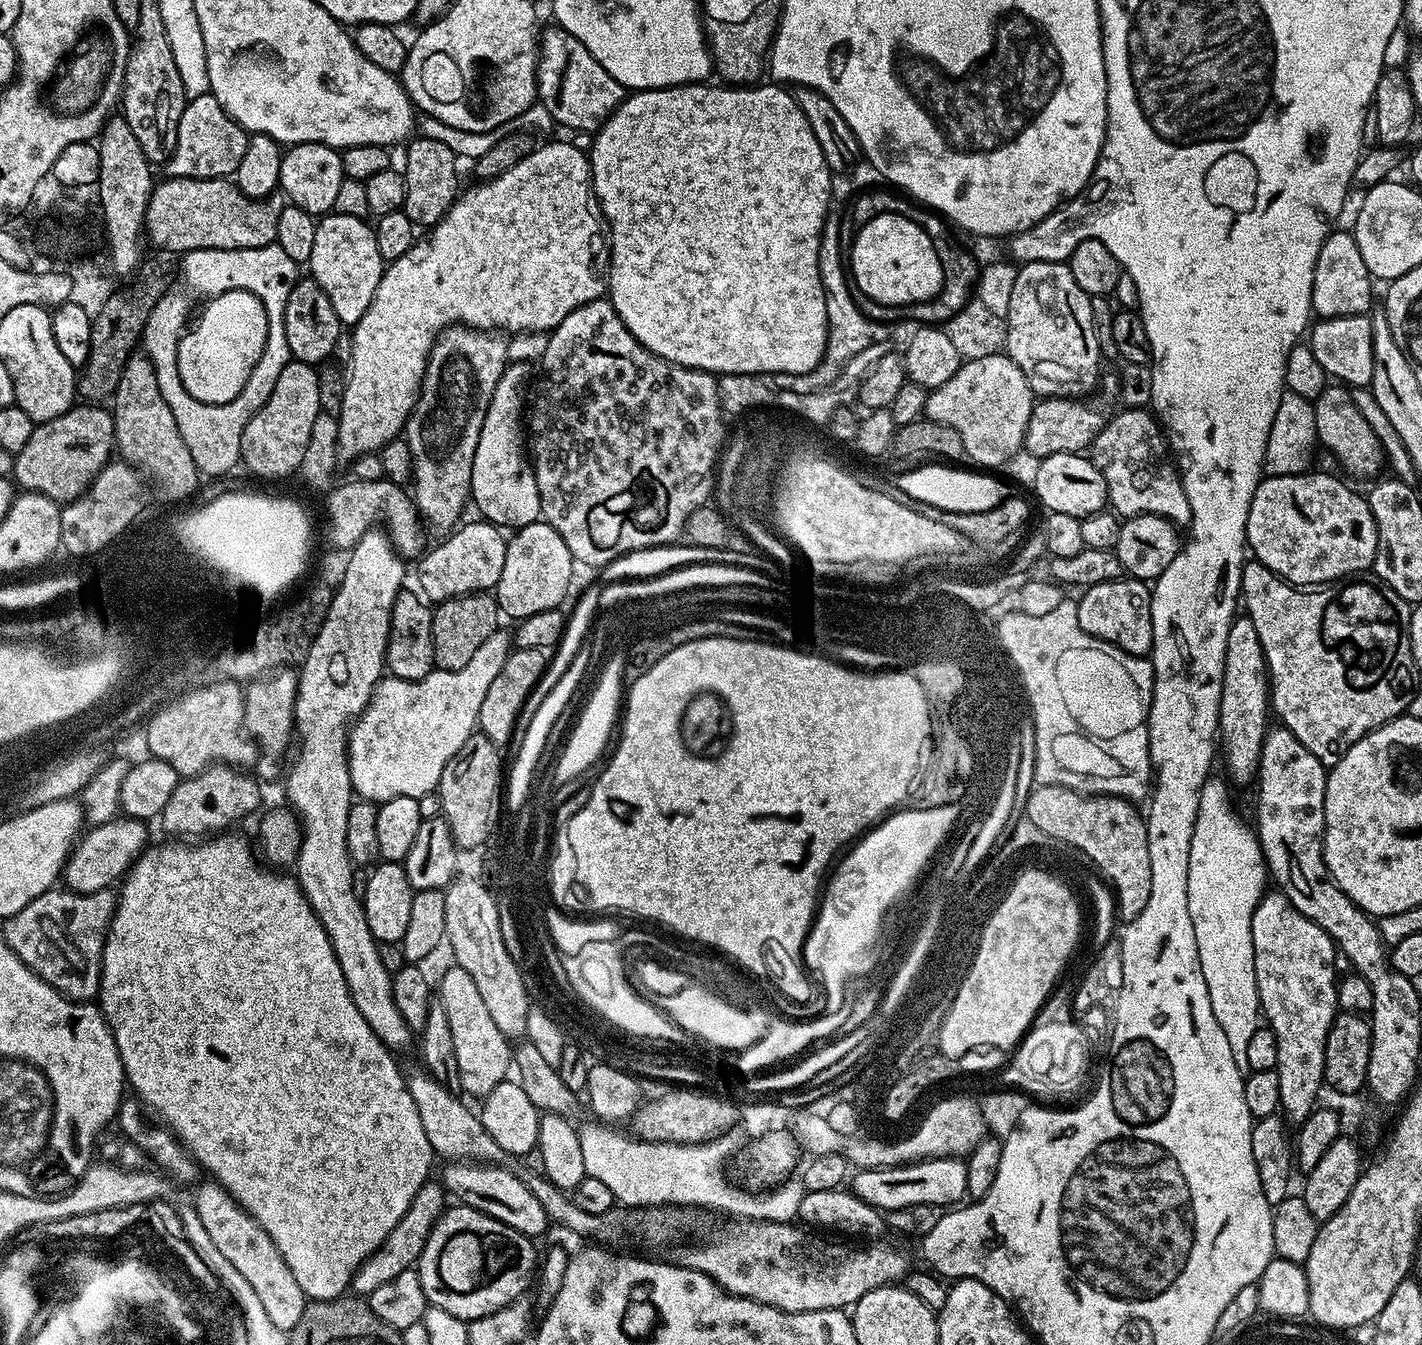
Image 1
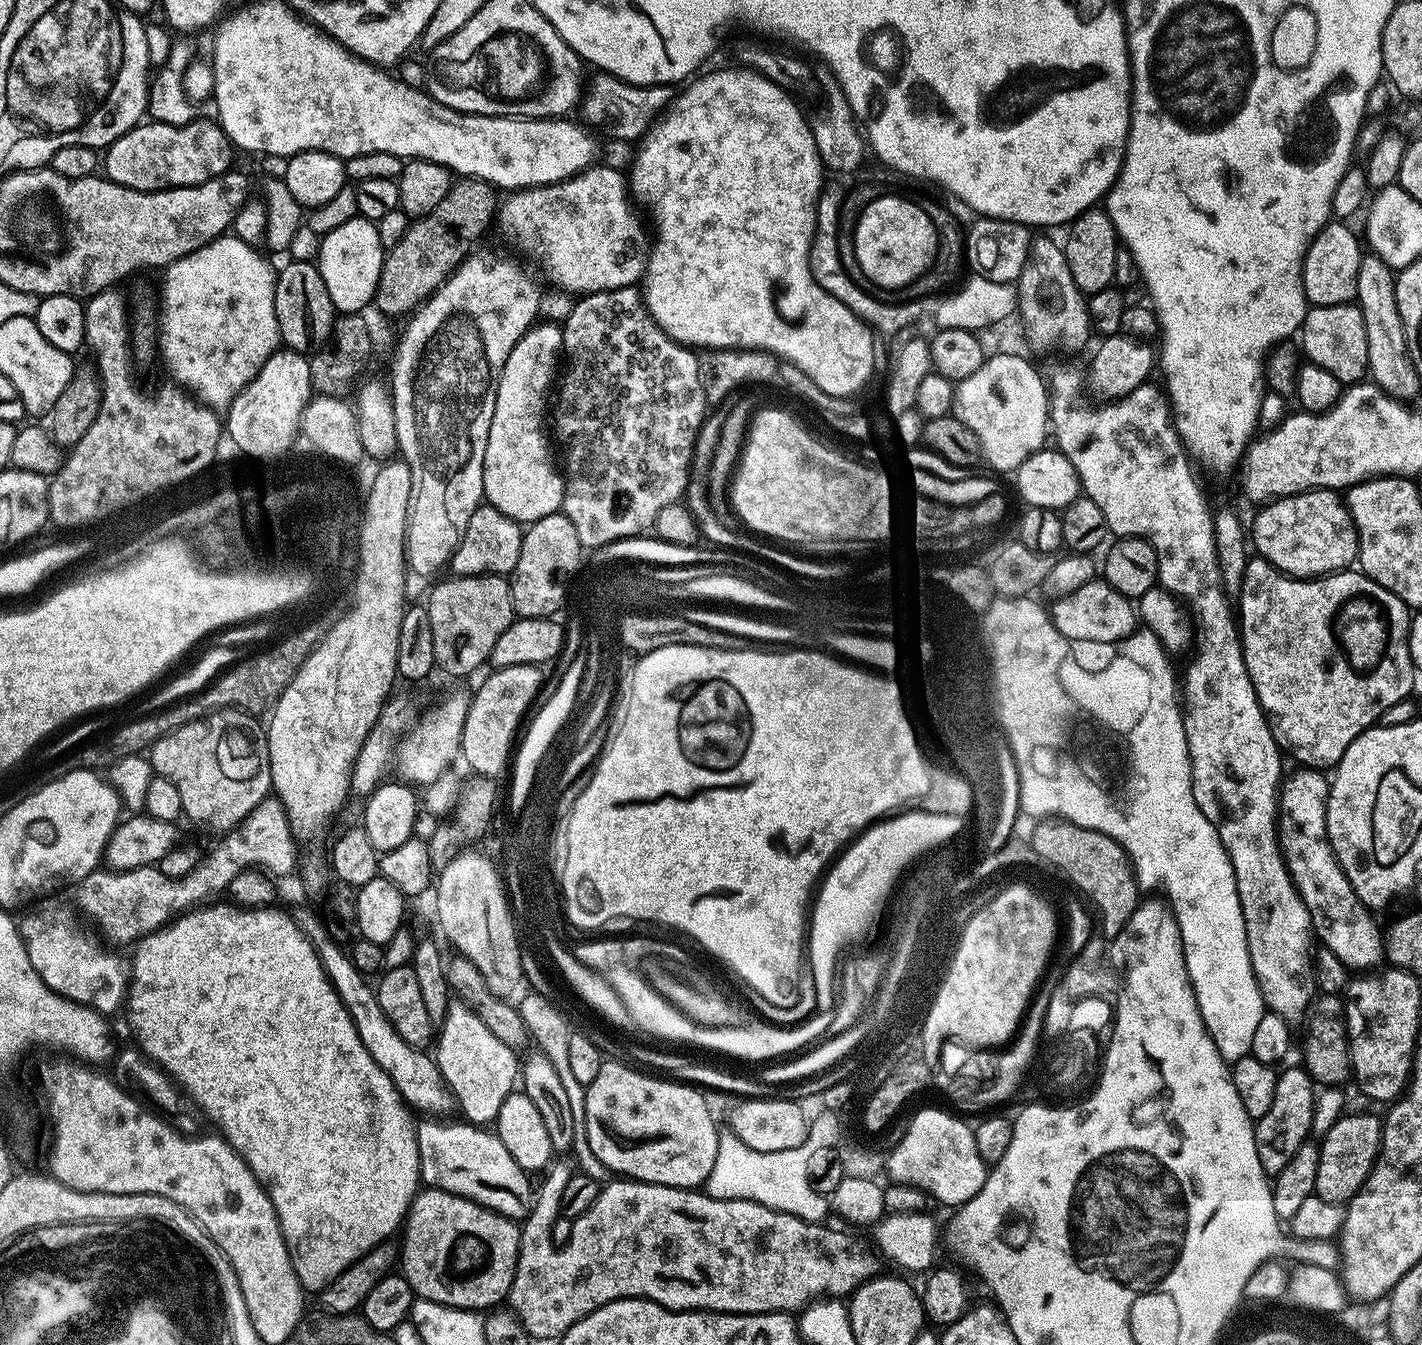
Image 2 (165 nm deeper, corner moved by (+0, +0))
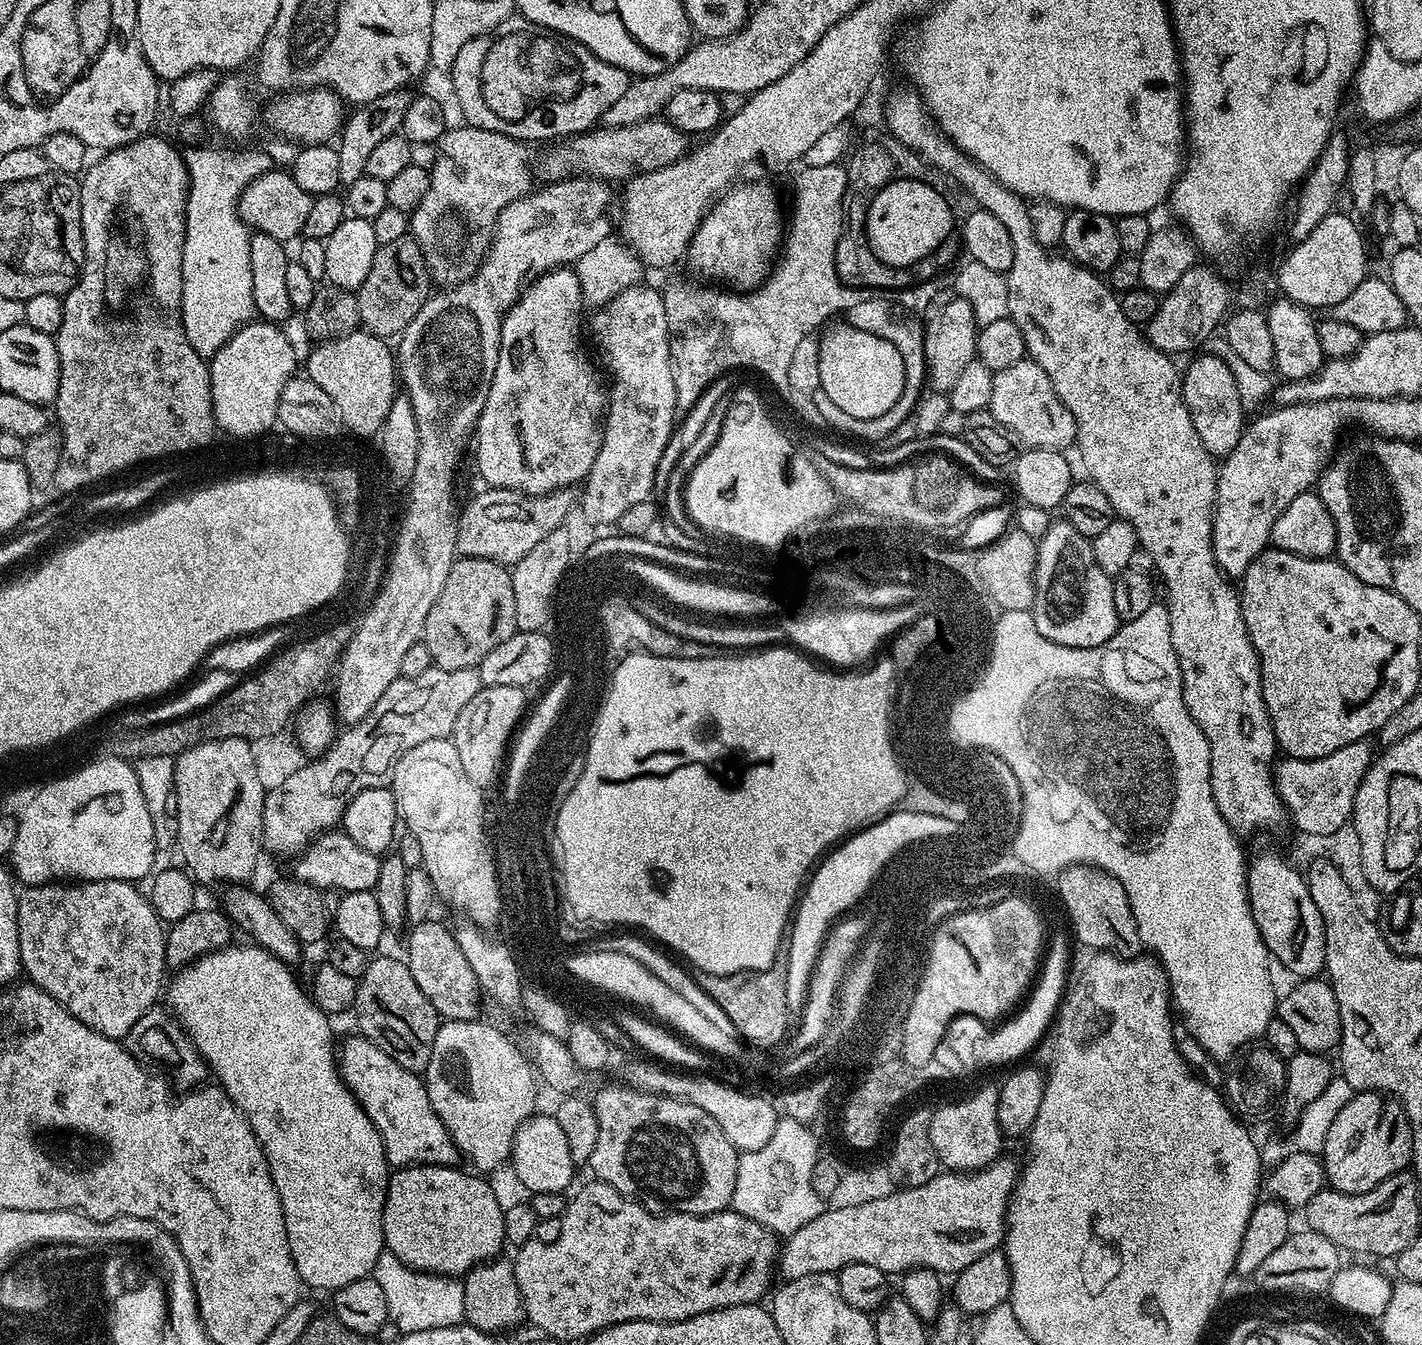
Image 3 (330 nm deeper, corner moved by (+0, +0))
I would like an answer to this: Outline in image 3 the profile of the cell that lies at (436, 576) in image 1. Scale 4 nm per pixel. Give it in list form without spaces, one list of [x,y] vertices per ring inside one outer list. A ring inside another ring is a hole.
[[[485,487],[468,505],[463,505],[456,522],[456,550],[460,556],[486,558],[505,566],[518,563],[546,534],[565,523],[572,508],[573,489],[562,488],[547,496],[526,496],[505,488]]]

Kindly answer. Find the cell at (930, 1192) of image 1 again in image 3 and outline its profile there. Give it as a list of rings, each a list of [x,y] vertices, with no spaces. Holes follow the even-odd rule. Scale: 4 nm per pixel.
[[[980,1088],[957,1104],[944,1104],[929,1118],[929,1136],[941,1165],[954,1172],[976,1172],[1000,1159],[1006,1137],[998,1126],[998,1091]]]

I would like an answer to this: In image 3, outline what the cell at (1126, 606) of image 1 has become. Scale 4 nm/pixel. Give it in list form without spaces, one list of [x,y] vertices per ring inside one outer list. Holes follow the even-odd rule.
[[[1067,519],[1052,522],[1036,545],[1036,593],[1030,611],[1038,634],[1062,646],[1102,646],[1122,623],[1114,610],[1112,581],[1092,557],[1091,539],[1080,536]]]

